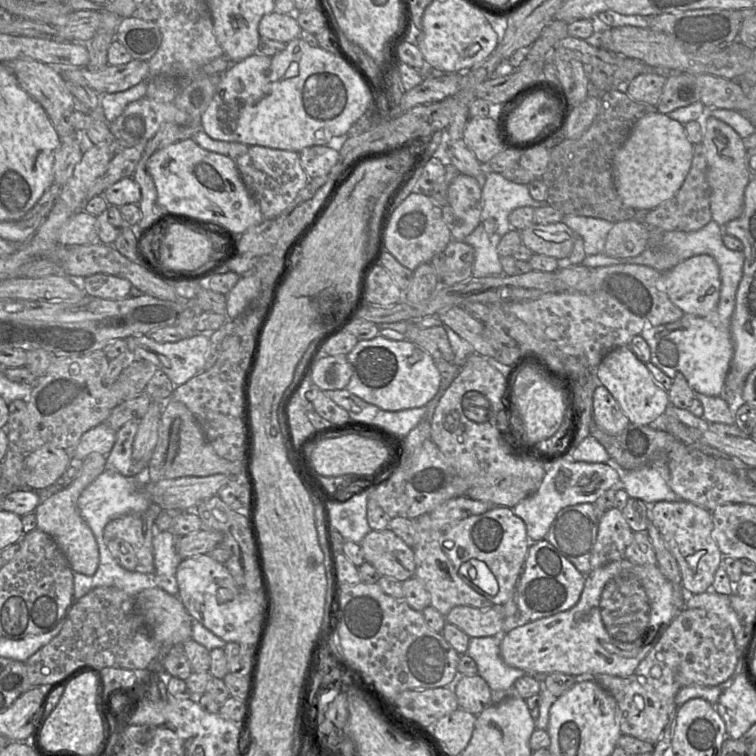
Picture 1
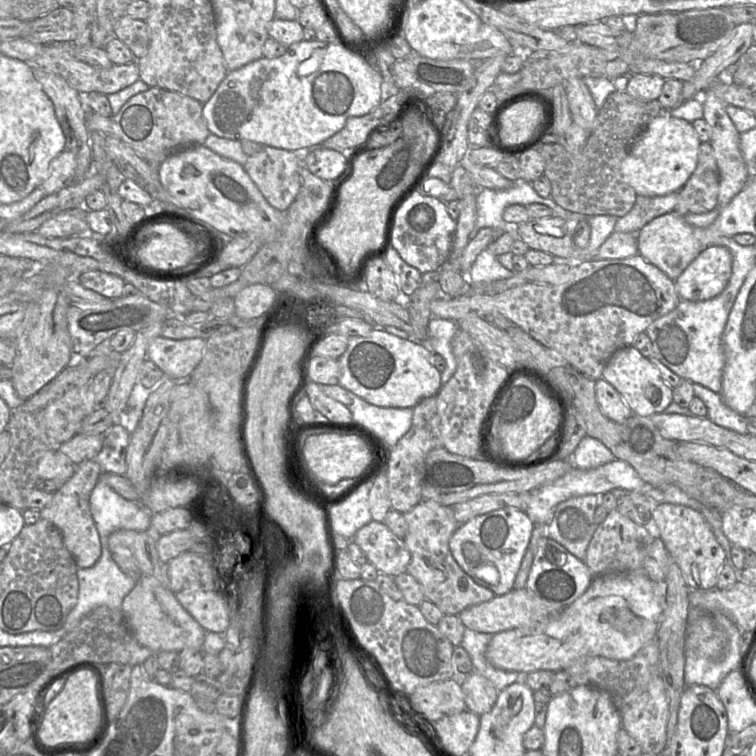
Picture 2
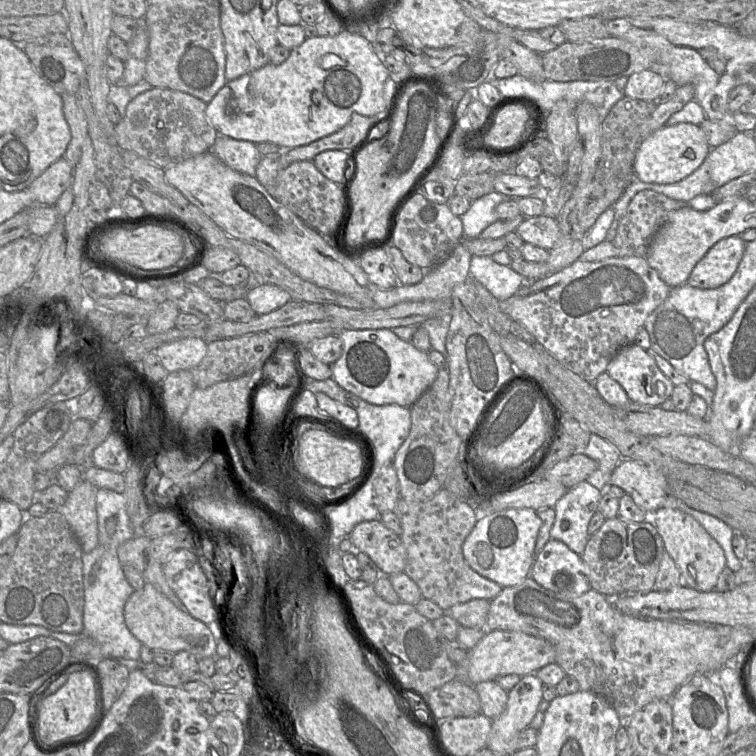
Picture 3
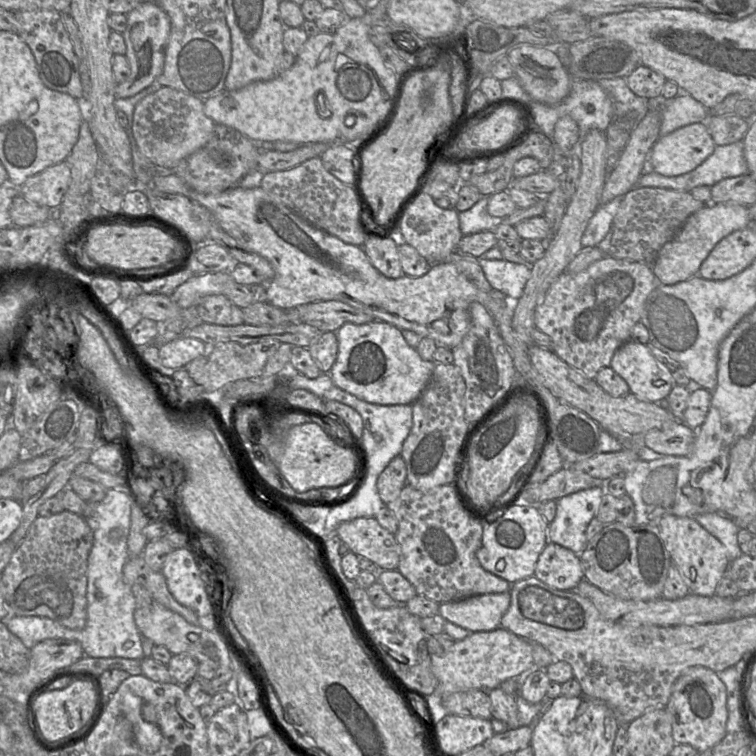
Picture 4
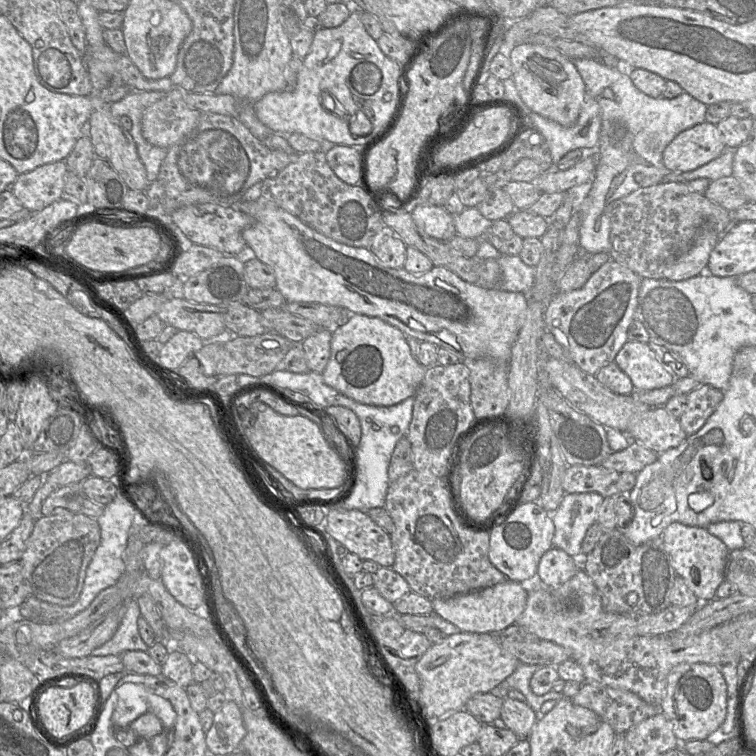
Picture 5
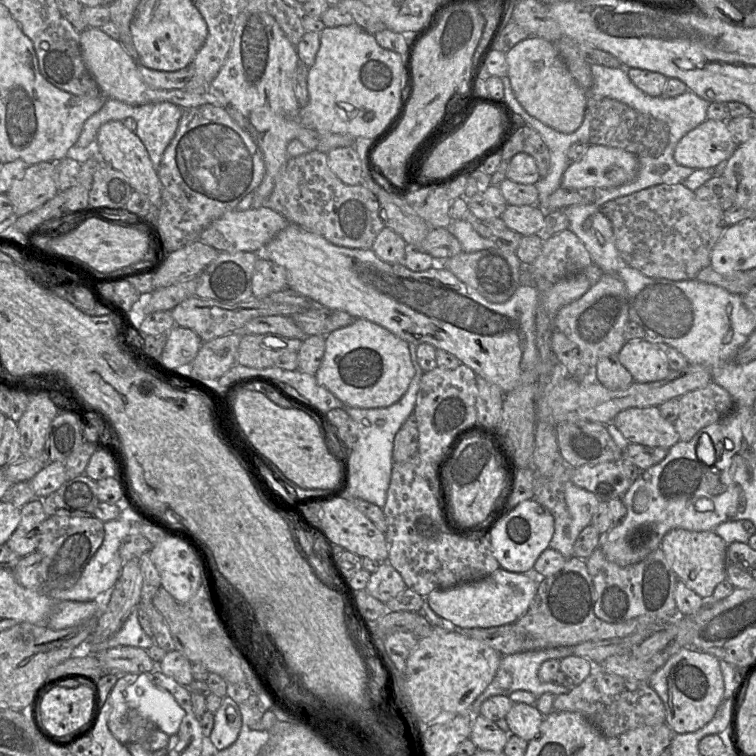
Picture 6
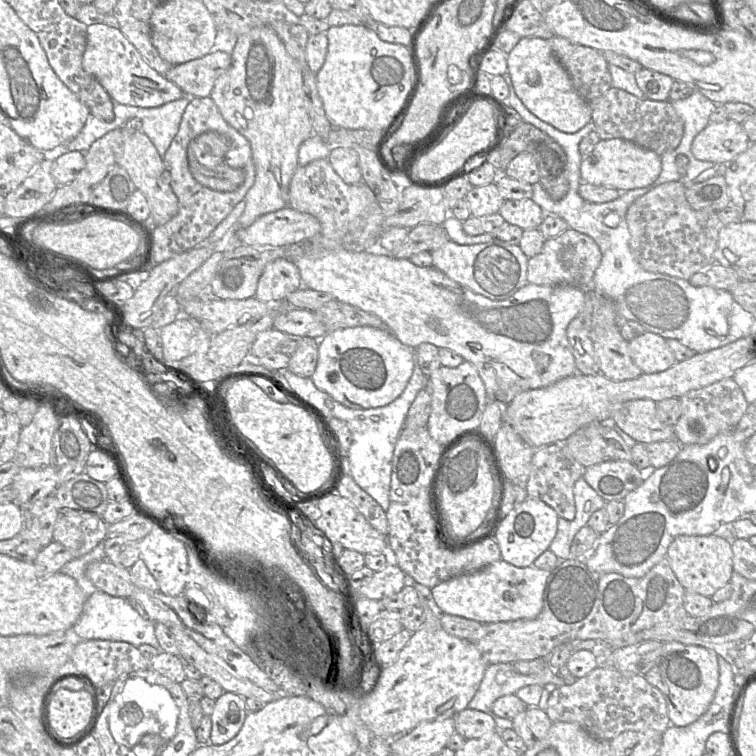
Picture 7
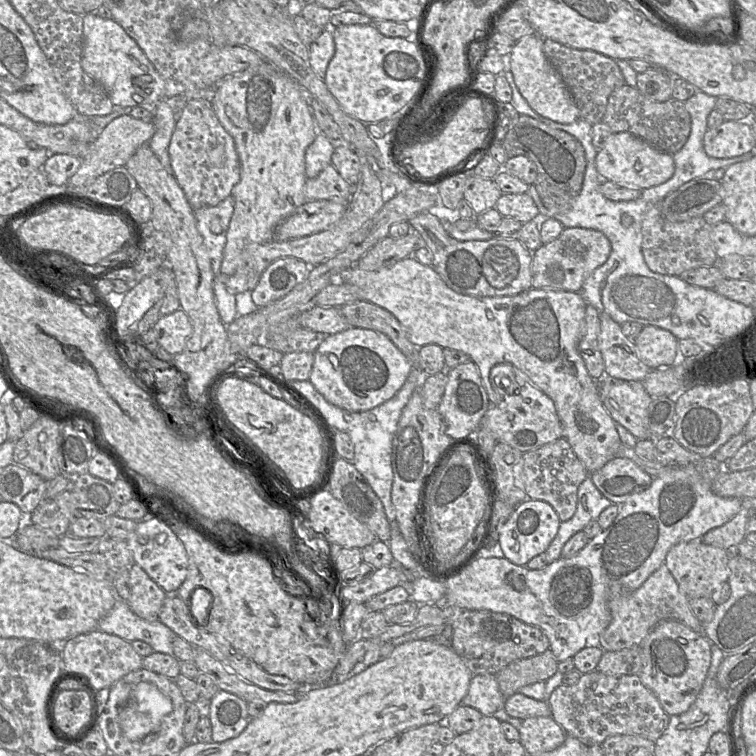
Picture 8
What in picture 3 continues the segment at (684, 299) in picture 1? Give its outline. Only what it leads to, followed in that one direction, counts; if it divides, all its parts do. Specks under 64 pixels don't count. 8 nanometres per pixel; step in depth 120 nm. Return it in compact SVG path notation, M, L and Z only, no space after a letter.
M730 236L715 243L691 271L687 284L700 289L715 289L727 283L743 257L745 241Z

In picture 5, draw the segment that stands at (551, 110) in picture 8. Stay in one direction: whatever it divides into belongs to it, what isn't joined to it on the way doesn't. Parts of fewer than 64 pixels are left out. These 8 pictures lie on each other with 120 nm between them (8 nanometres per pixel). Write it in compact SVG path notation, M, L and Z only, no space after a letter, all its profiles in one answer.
M520 43L509 53L512 63L512 79L523 103L533 112L564 127L577 121L585 100L586 86L574 63L556 49Z

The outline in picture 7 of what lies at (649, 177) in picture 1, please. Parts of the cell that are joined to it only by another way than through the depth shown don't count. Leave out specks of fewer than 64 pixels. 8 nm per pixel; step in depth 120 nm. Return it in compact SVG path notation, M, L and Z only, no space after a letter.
M726 119L720 123L710 122L697 134L691 145L691 152L693 156L700 161L721 164L734 160L738 155L746 151L750 144L748 135L741 123Z

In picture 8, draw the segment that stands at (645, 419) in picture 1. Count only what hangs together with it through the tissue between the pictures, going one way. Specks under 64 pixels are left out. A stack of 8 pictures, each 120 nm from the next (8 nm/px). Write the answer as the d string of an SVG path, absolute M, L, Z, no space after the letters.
M643 326L634 340L638 357L651 369L671 366L679 359L677 337L657 326Z

